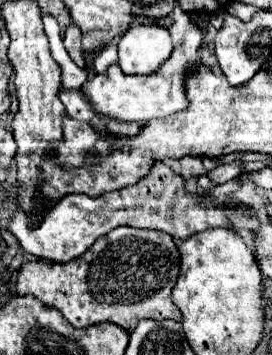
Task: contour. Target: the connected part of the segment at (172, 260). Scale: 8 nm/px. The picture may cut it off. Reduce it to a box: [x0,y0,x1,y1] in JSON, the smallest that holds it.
[17,227,181,333]

